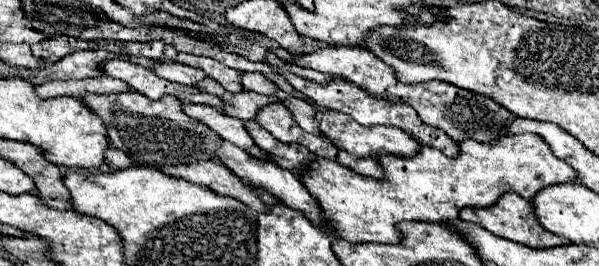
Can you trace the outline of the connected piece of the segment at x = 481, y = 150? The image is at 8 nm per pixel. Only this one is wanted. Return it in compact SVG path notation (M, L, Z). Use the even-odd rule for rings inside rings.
M532 133L524 135L504 135L498 137L492 143L480 143L480 141L462 141L458 143L460 151L456 157L444 157L442 151L436 151L434 147L420 147L418 153L412 157L400 157L400 155L380 155L378 165L384 167L384 179L374 177L362 177L354 173L352 169L328 161L328 159L314 159L304 167L302 173L298 173L300 181L308 189L308 193L316 199L320 205L326 223L332 231L328 235L336 239L344 239L350 243L398 243L400 233L396 231L398 221L446 221L456 219L462 207L490 207L496 203L496 199L504 191L514 191L524 199L532 199L534 193L538 193L542 187L556 185L556 183L572 183L576 179L574 171L570 171L568 163L562 159L556 159L552 151L548 151L548 145Z

